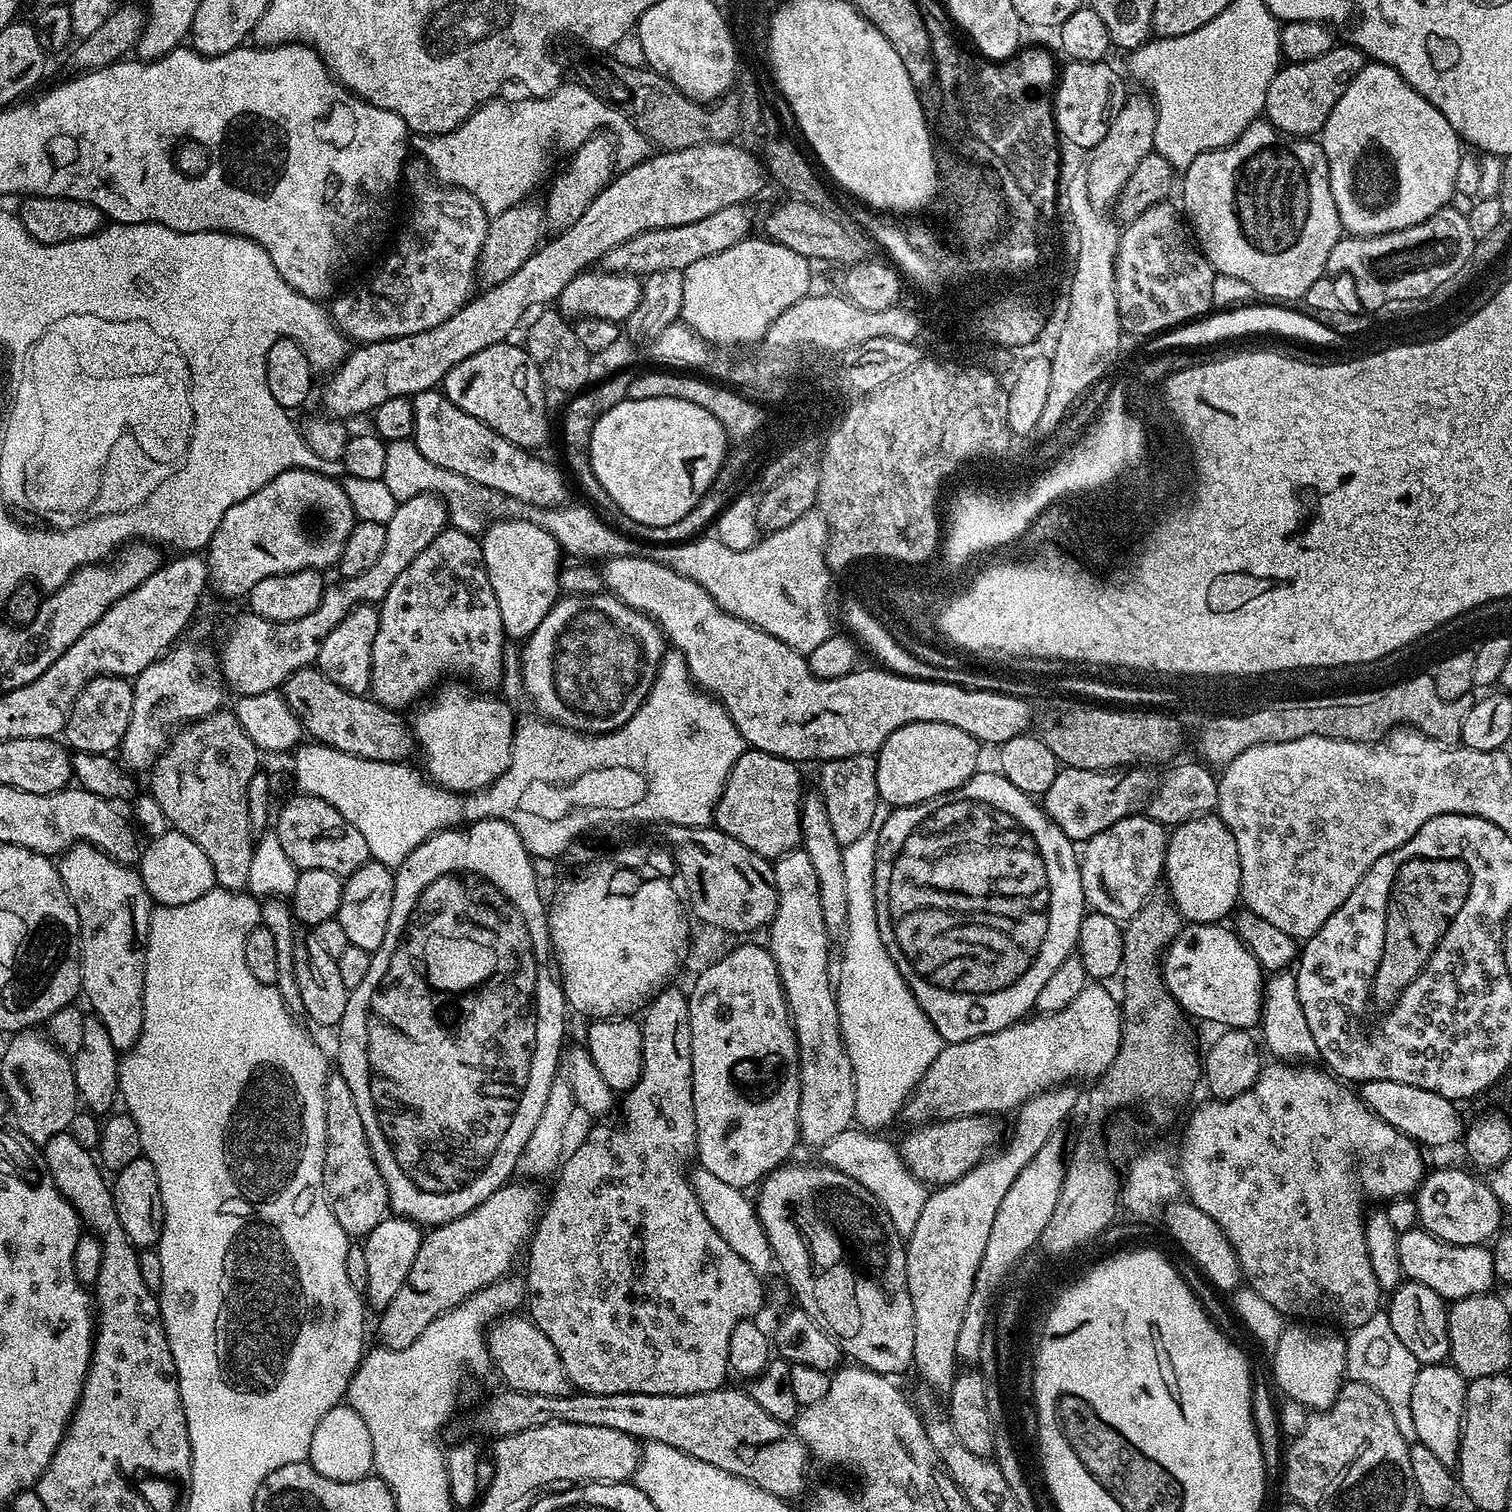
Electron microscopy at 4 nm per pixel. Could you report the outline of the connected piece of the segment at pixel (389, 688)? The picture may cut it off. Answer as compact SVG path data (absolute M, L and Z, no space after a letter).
M451 526L445 527L438 538L398 574L394 586L390 586L386 598L380 601L378 611L380 621L378 634L374 634L370 692L379 704L397 710L404 710L407 704L415 705L415 700L419 696L427 697L445 679L443 676L447 672L452 678L465 676L480 688L492 688L495 684L497 687L503 681L506 637L502 614L498 610L498 598L494 598L494 586L490 586L477 537Z

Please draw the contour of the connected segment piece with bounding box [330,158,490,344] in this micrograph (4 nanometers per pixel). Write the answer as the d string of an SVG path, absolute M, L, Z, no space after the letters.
M412 158L405 163L403 183L408 183L416 205L408 216L408 225L396 240L396 249L384 260L384 265L353 292L333 295L330 300L330 315L340 331L349 341L373 344L379 340L393 340L399 336L422 334L446 318L450 318L460 307L468 303L473 295L472 283L478 280L478 265L482 242L486 242L486 230L490 213L480 205L478 198L460 188L445 186L430 175L430 169L422 158Z

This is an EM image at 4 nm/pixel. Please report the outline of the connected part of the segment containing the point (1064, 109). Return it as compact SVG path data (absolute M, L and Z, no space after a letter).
M1074 60L1065 65L1054 88L1056 131L1067 143L1069 140L1074 147L1087 150L1102 142L1102 138L1106 138L1110 122L1114 122L1118 110L1122 110L1126 99L1125 77L1120 77L1108 62L1095 64Z

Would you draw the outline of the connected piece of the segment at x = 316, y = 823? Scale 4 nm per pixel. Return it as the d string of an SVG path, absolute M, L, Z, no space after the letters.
M296 794L293 800L281 806L277 816L275 813L274 831L290 862L299 870L330 870L347 878L370 860L366 840L360 830L322 798Z

